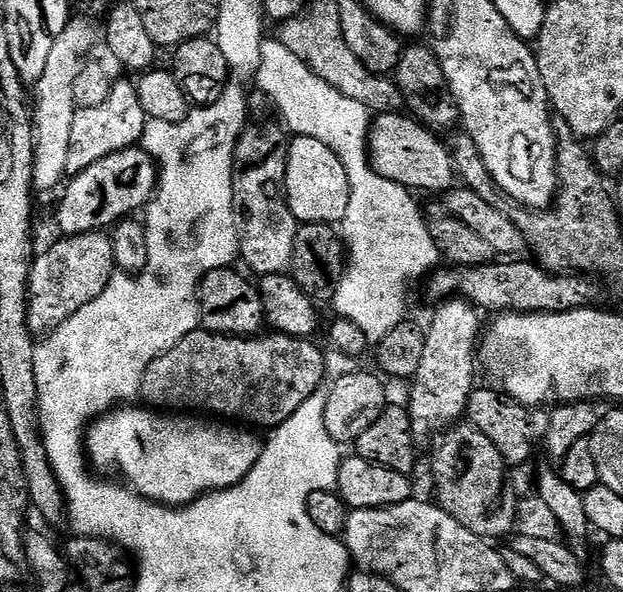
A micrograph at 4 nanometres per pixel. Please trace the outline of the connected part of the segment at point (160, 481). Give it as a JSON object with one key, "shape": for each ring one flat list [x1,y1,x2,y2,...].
{"shape":[[120,405,99,416,88,426,85,432,85,450,92,464,112,467,124,475,122,478,139,494,155,503,165,503,168,507,185,507,200,499,209,491,225,491,237,485,257,465,261,450,261,439,247,429,235,432,231,425,218,427,218,422,202,423,202,418,188,417,183,413,160,413,146,406]]}

